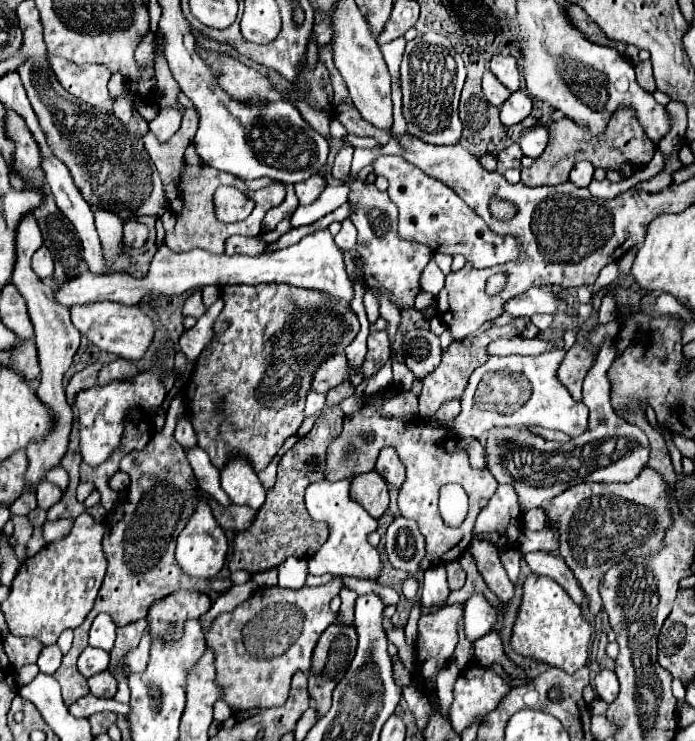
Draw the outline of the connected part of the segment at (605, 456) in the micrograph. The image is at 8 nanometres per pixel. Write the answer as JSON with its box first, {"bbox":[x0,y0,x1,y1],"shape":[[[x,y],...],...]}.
{"bbox":[482,338,648,512],"shape":[[[606,338],[598,358],[584,380],[584,404],[590,410],[588,430],[566,444],[544,440],[526,428],[492,428],[486,432],[482,446],[486,452],[488,472],[498,484],[514,486],[522,512],[542,506],[564,490],[580,482],[630,482],[646,466],[648,438],[636,426],[630,426],[610,406],[610,382],[606,372],[614,362],[614,338]]]}

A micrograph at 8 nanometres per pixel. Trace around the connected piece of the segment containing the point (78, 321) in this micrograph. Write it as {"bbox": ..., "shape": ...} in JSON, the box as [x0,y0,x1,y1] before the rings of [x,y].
{"bbox":[74,302,154,360],"shape":[[[96,302],[94,306],[74,306],[74,326],[100,350],[118,354],[124,360],[138,360],[146,354],[154,336],[154,322],[138,306],[122,306],[118,302]]]}

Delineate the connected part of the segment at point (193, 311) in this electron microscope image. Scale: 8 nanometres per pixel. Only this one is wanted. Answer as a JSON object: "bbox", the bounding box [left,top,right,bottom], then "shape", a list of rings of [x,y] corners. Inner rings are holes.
{"bbox":[182,290,206,320],"shape":[[[196,290],[194,294],[190,294],[188,296],[188,300],[184,302],[184,308],[182,308],[182,314],[184,316],[194,316],[196,320],[206,312],[206,308],[202,308],[202,294]]]}

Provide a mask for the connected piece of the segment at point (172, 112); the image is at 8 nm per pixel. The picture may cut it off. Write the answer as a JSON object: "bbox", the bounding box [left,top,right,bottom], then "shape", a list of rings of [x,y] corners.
{"bbox":[150,106,182,144],"shape":[[[160,106],[158,116],[150,122],[150,130],[158,138],[158,142],[164,144],[178,132],[180,120],[182,120],[182,114],[174,106]]]}

